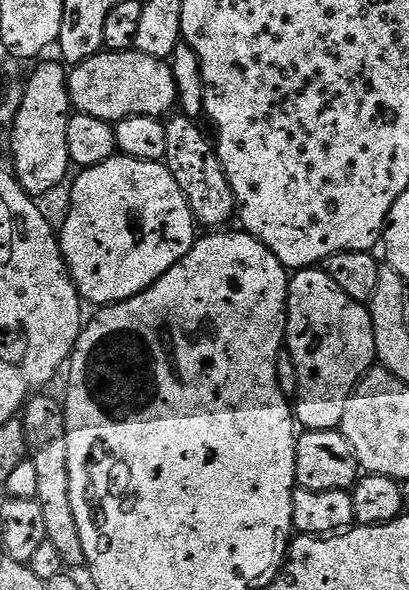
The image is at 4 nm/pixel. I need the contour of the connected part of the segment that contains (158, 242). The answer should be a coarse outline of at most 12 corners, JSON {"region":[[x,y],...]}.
{"region":[[161,161],[84,168],[59,231],[86,304],[122,303],[195,242]]}

